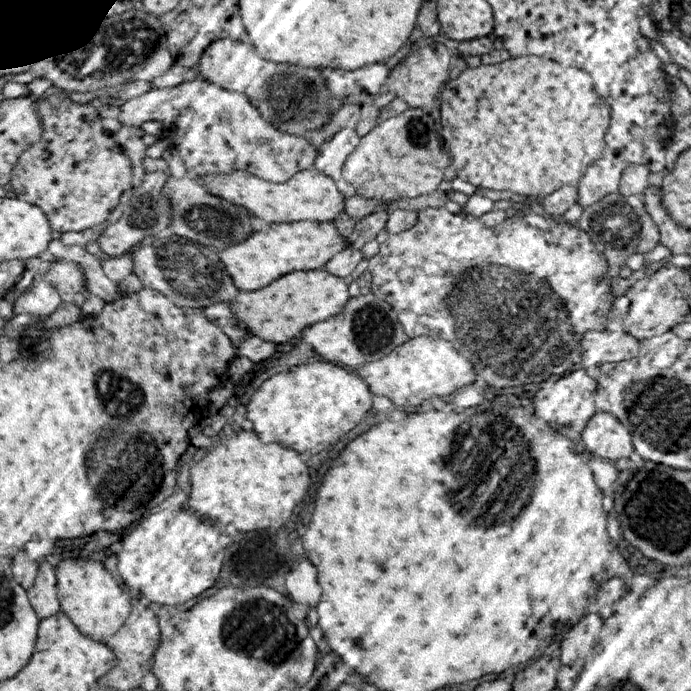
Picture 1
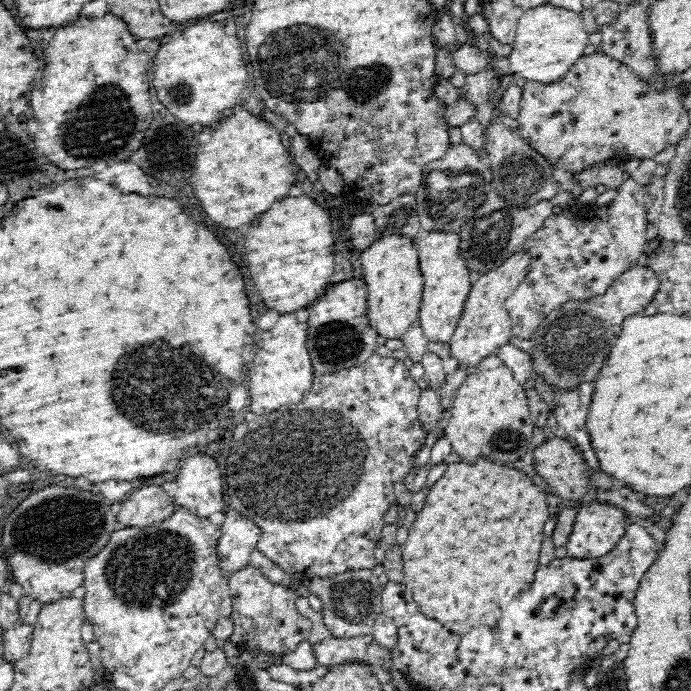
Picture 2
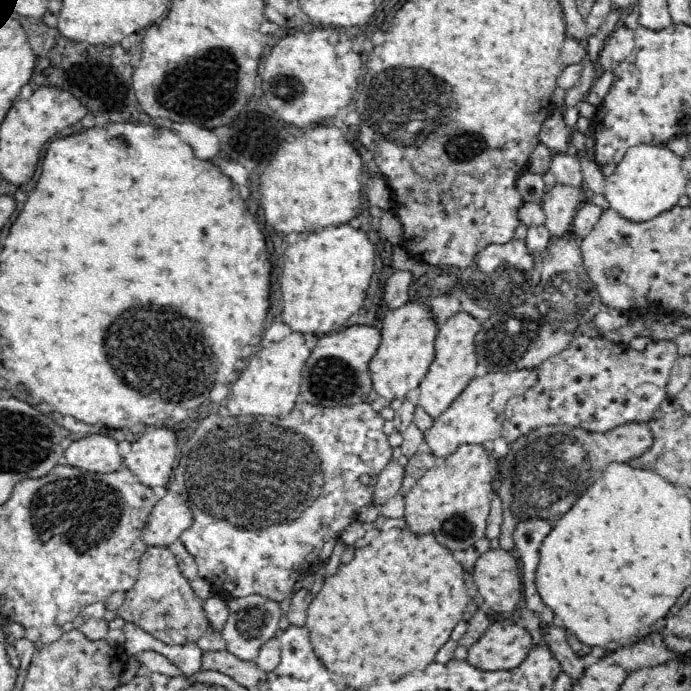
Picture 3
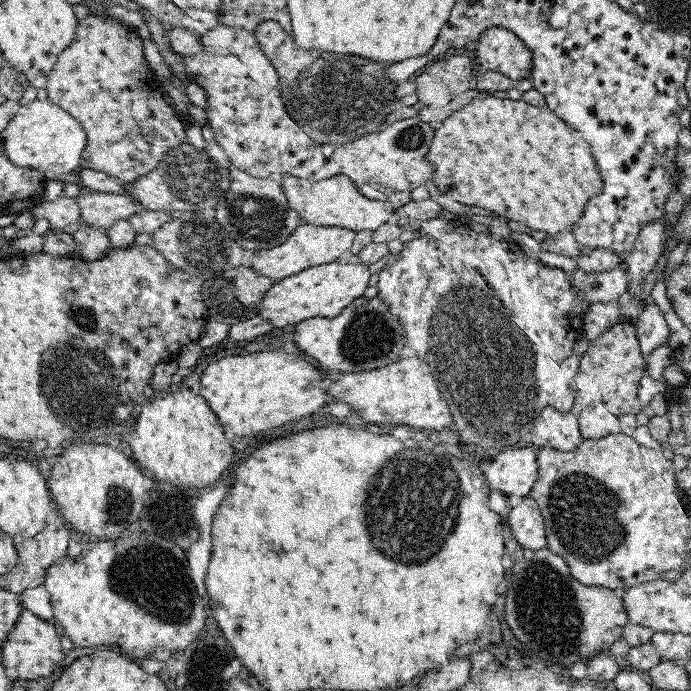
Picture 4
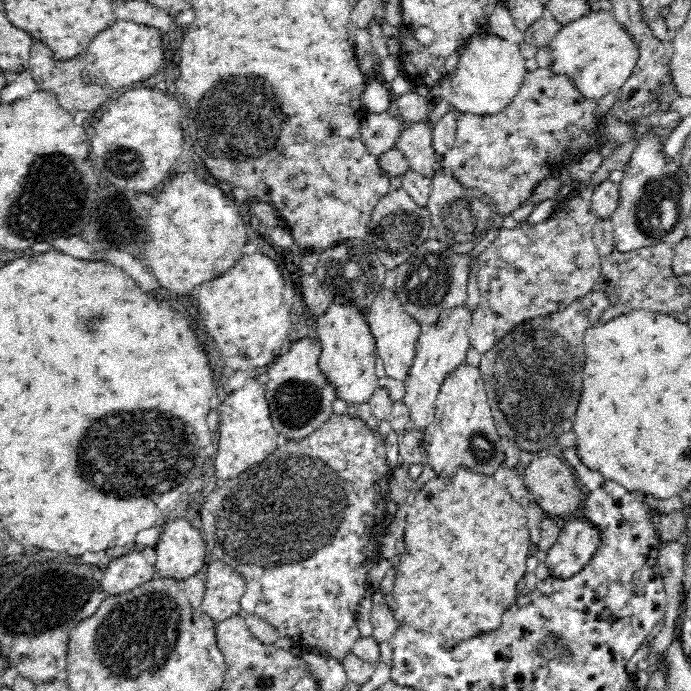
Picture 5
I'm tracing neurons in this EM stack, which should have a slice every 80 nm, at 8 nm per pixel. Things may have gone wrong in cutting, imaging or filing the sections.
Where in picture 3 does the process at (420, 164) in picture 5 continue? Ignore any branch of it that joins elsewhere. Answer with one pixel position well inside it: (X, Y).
(560, 202)

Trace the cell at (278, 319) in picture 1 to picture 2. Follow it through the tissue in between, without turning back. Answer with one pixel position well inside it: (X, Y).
(391, 269)

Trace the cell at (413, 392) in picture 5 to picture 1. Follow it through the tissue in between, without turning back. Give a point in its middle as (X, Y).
(307, 195)

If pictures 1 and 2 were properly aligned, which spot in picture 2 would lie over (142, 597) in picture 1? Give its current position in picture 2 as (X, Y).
(175, 32)

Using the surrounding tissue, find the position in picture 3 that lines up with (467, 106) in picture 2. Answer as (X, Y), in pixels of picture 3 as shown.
(545, 207)

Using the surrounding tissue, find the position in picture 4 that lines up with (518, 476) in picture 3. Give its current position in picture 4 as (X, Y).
(349, 117)

